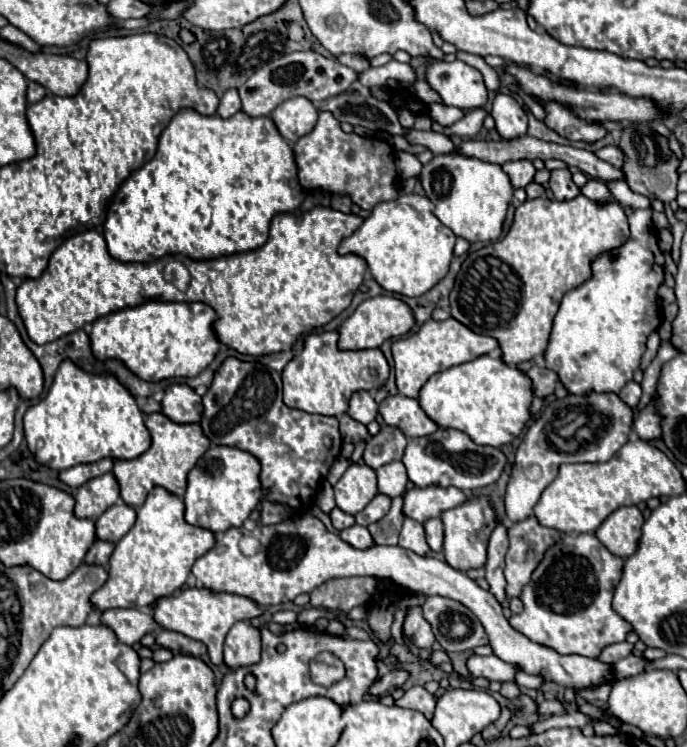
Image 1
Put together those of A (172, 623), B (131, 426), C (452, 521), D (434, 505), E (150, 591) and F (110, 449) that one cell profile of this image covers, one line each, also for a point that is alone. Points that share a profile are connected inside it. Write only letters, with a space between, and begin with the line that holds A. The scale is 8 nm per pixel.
A
B F
C
D
E

